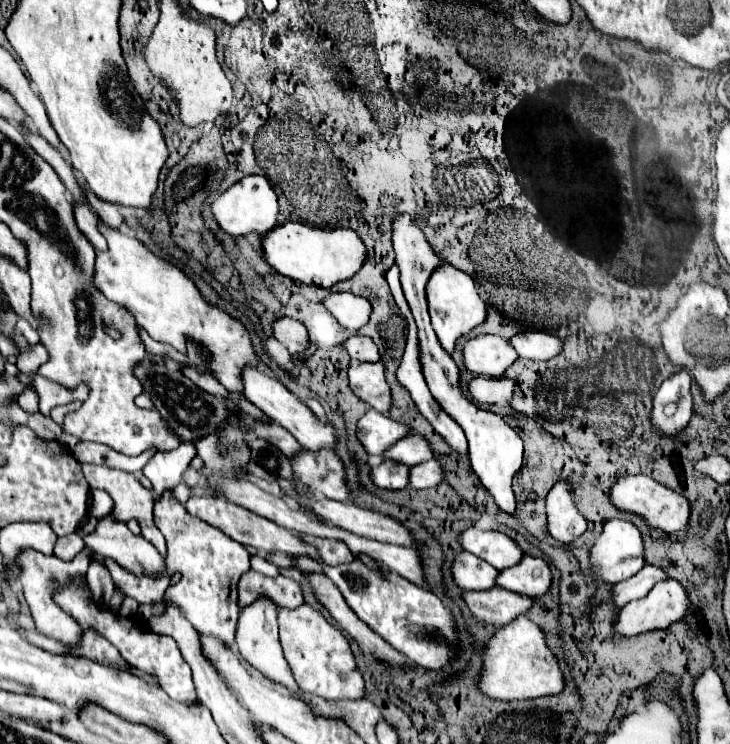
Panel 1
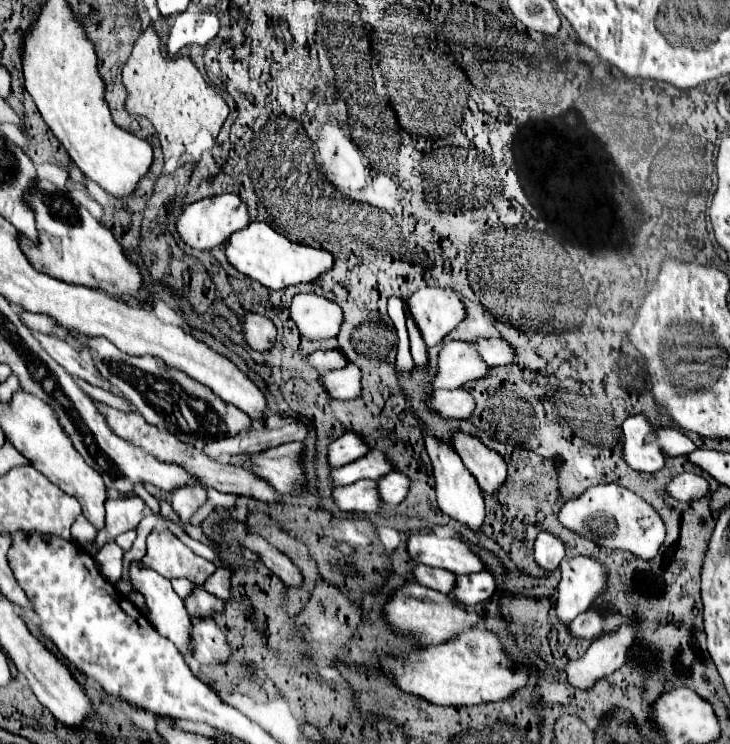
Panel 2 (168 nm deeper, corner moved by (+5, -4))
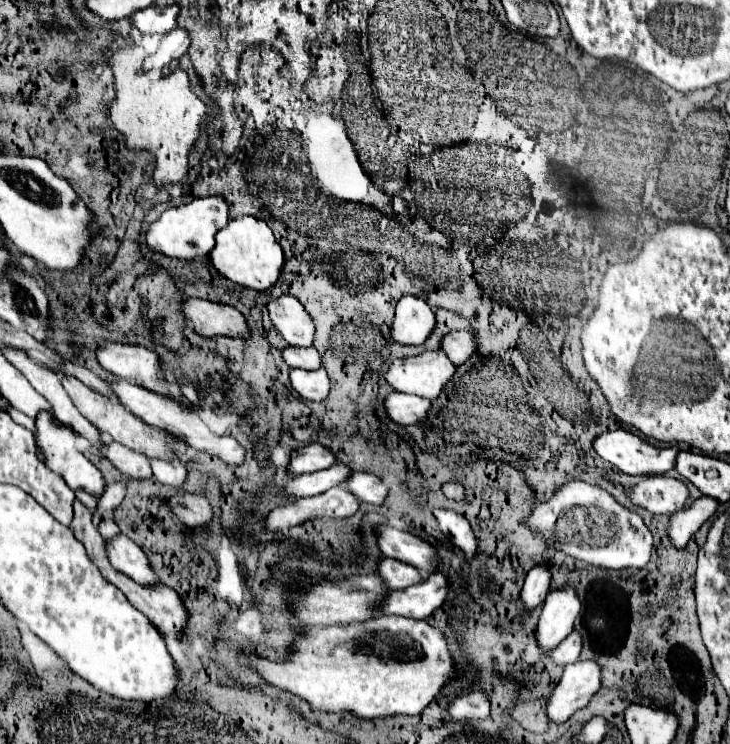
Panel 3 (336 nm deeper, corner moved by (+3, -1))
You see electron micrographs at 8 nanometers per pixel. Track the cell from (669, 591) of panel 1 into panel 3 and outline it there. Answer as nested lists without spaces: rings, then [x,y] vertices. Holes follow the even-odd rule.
[[[577,661],[567,665],[559,685],[547,699],[547,719],[565,723],[575,711],[587,707],[589,699],[601,687],[601,667],[595,661]]]

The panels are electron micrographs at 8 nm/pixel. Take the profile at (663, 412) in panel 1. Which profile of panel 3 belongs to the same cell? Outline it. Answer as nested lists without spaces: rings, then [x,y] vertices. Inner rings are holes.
[[[629,431],[601,433],[593,439],[595,453],[627,475],[663,475],[673,469],[677,449],[657,449]]]

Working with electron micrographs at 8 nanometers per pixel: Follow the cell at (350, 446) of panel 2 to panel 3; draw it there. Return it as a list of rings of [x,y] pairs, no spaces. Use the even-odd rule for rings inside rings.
[[[319,443],[305,445],[301,449],[291,451],[291,461],[289,461],[289,473],[291,475],[305,475],[305,473],[315,473],[329,469],[335,463],[335,455],[327,451]]]

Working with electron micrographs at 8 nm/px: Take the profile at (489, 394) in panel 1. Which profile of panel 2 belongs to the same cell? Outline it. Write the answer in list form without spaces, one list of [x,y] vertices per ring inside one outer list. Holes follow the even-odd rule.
[[[435,390],[429,406],[443,418],[469,418],[475,412],[475,398],[463,390]]]

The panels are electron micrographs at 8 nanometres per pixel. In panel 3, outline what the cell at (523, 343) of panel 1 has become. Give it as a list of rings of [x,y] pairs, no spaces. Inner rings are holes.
[[[451,331],[451,333],[443,335],[439,349],[455,365],[461,365],[469,357],[477,355],[477,343],[475,343],[475,339],[473,339],[473,335],[469,331]]]

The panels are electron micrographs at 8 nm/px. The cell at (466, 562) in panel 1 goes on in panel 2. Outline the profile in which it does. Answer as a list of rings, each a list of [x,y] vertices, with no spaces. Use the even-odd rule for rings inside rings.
[[[417,564],[413,574],[415,574],[415,578],[421,586],[439,590],[443,594],[453,592],[455,586],[457,586],[457,574],[443,570],[443,568],[431,568],[431,566],[425,566],[425,564]]]

